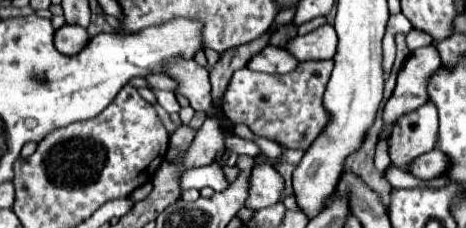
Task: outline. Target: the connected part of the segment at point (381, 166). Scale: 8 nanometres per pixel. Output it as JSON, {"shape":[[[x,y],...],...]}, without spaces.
{"shape":[[[385,136],[385,140],[379,144],[377,142],[377,148],[375,148],[377,152],[375,152],[375,168],[377,168],[377,172],[383,176],[385,172],[387,172],[387,168],[391,166],[391,160],[389,160],[389,156],[387,156],[387,136]]]}

